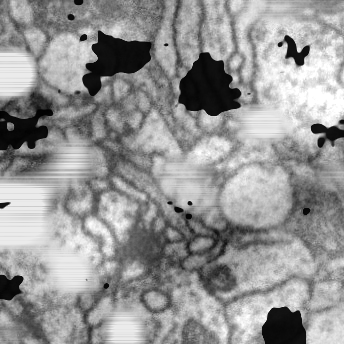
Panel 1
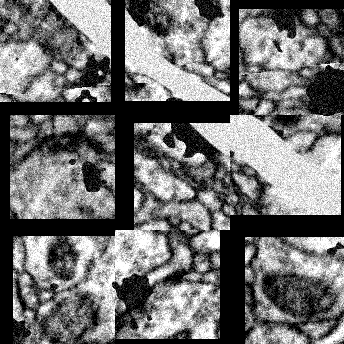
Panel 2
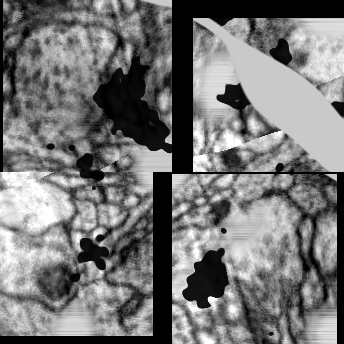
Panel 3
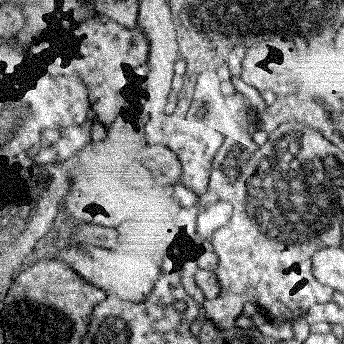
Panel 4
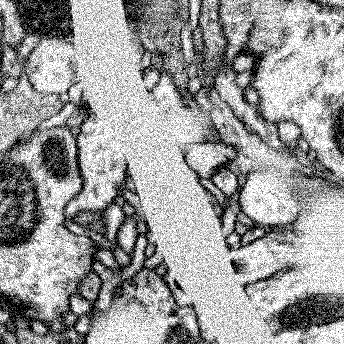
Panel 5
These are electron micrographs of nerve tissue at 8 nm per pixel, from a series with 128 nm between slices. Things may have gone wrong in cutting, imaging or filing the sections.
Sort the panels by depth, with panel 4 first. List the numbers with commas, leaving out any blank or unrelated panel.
4, 5, 1, 3, 2

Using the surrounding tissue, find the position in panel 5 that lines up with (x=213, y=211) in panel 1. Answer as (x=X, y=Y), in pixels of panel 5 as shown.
(x=249, y=205)

